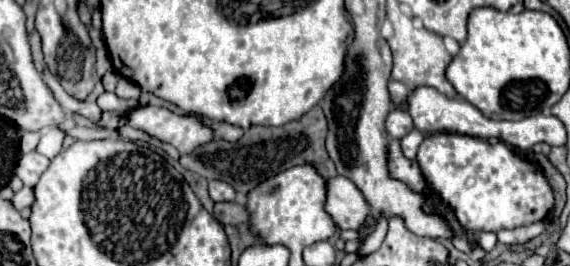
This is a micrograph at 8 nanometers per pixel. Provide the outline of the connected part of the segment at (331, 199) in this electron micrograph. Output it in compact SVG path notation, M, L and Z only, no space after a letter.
M335 176L327 180L325 186L325 212L333 218L337 228L359 230L365 216L371 212L363 196L359 196L359 188L355 188L355 184L351 184L345 176Z

